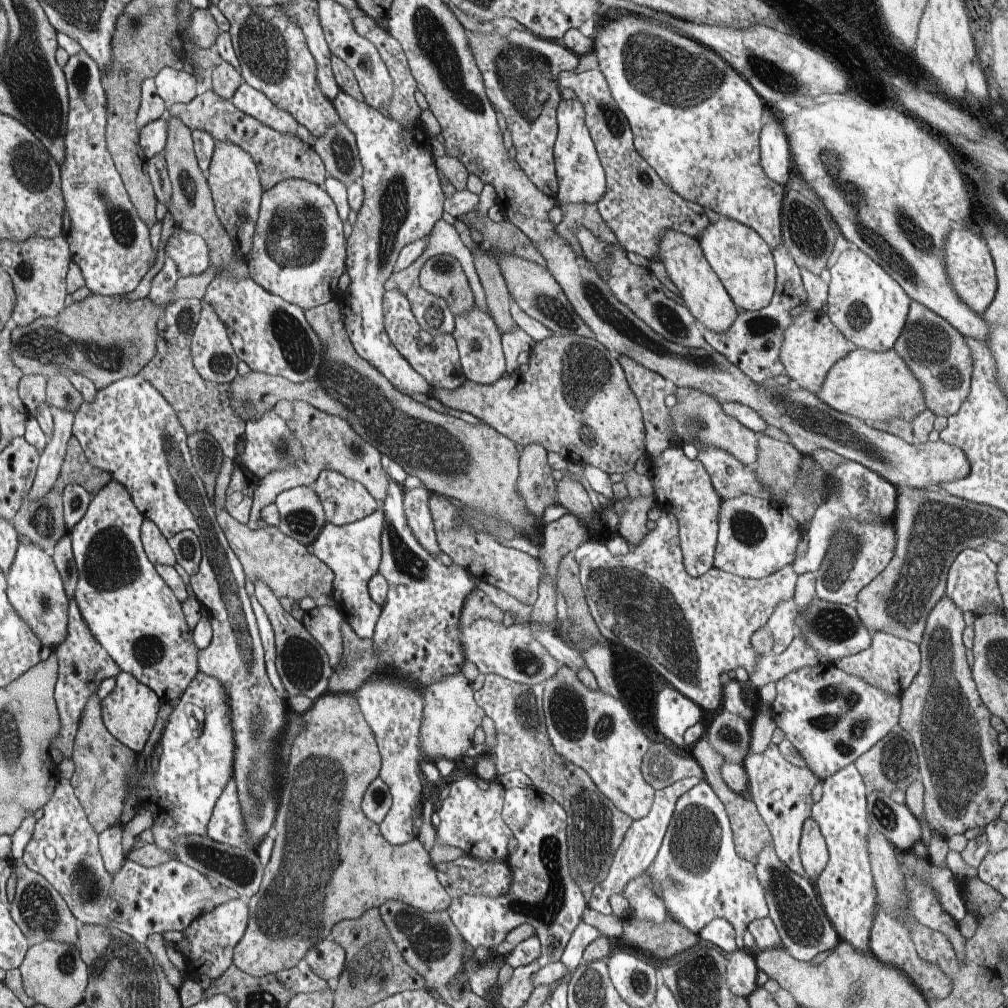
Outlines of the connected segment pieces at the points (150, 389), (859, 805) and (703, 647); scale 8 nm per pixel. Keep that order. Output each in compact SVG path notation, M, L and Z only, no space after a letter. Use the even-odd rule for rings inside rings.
M138 374L123 377L98 390L94 403L84 401L74 417L73 436L78 439L89 464L107 472L116 482L122 483L132 494L137 509L146 519L157 523L163 535L174 538L175 534L180 534L183 530L191 530L201 541L204 559L199 571L190 577L190 584L197 599L208 610L213 637L209 647L200 650L197 661L200 663L200 672L215 676L227 684L229 700L232 703L233 731L236 735L233 777L249 832L249 844L244 848L256 850L266 838L266 832L275 824L274 818L277 818L276 798L272 794L276 790L276 742L282 728L286 726L286 708L269 679L265 665L265 647L257 627L252 598L244 588L244 567L230 548L225 531L218 524L216 510L212 508L208 494L204 492L204 483L196 474L196 466L192 466L193 458L190 458L190 450L186 446L184 428L170 402L152 383Z
M854 763L837 770L823 780L823 795L819 802L813 804L811 817L817 822L818 828L822 831L829 850L829 861L826 868L814 882L821 905L836 929L840 940L848 941L859 953L870 955L872 952L869 947L869 936L879 900L869 859L867 838L872 832L872 828L867 814L865 786L866 784L861 774L856 770Z
M663 511L660 514L660 518L656 520L655 528L648 532L648 534L642 538L642 542L638 542L638 546L632 547L626 555L614 556L610 554L605 544L600 544L600 542L593 541L592 539L584 542L579 548L576 548L576 551L573 554L579 567L579 578L581 580L581 585L583 586L583 591L585 592L591 615L597 622L599 632L603 634L603 637L607 641L610 640L610 644L614 642L614 644L622 644L622 646L624 646L624 640L626 640L626 648L636 650L636 652L648 656L648 658L650 658L650 664L652 664L652 666L654 666L654 668L656 668L656 670L660 672L660 674L662 674L662 676L664 676L664 678L666 678L677 691L680 691L680 694L683 694L685 697L688 697L697 705L701 706L705 713L714 712L714 710L723 703L723 686L720 680L722 680L722 674L724 674L724 672L735 670L739 666L745 667L748 674L752 672L756 659L762 655L756 653L752 648L751 636L760 627L766 626L778 601L792 597L795 590L795 582L797 581L796 572L792 570L793 564L788 564L786 568L778 570L776 574L772 574L771 576L768 576L768 578L762 579L746 579L731 573L726 573L715 567L708 570L703 576L692 578L690 574L687 574L684 568L683 554L679 540L678 522L672 514Z

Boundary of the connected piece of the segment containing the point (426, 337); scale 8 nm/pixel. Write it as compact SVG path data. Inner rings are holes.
M397 290L386 291L383 296L383 311L385 329L390 340L411 367L427 380L431 386L431 394L440 389L453 391L466 382L454 337L442 333L432 334L422 329L414 318L411 304L404 293Z

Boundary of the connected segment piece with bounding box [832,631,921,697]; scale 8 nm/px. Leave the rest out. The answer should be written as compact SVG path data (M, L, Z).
M884 631L872 633L872 644L858 654L836 659L832 664L851 675L863 678L869 685L880 687L891 695L904 693L921 667L921 652L911 639L900 639Z

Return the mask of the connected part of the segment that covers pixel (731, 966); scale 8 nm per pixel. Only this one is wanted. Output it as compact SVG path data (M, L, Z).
M738 947L728 955L727 985L732 994L747 999L761 986L762 975L755 963L755 957Z

